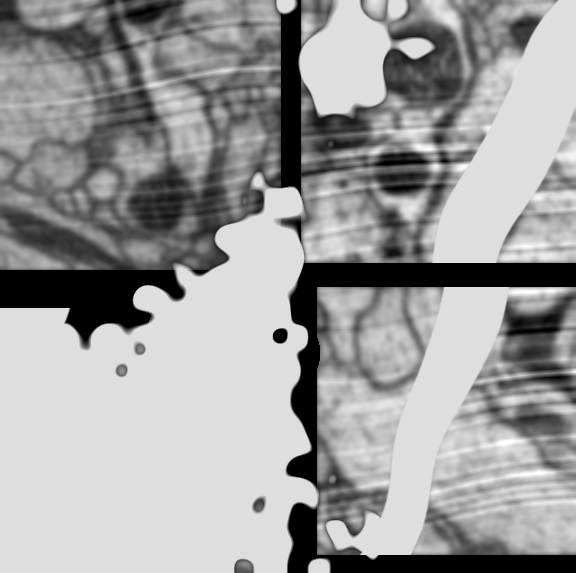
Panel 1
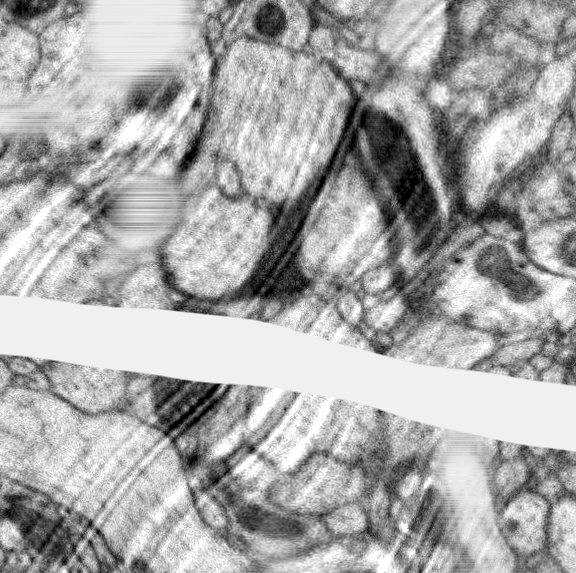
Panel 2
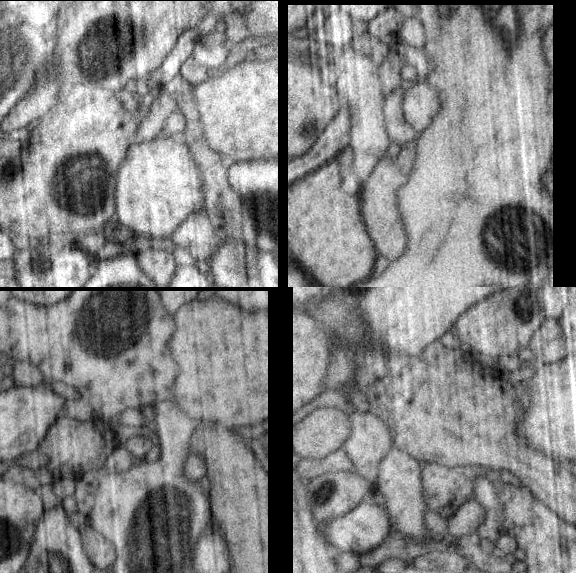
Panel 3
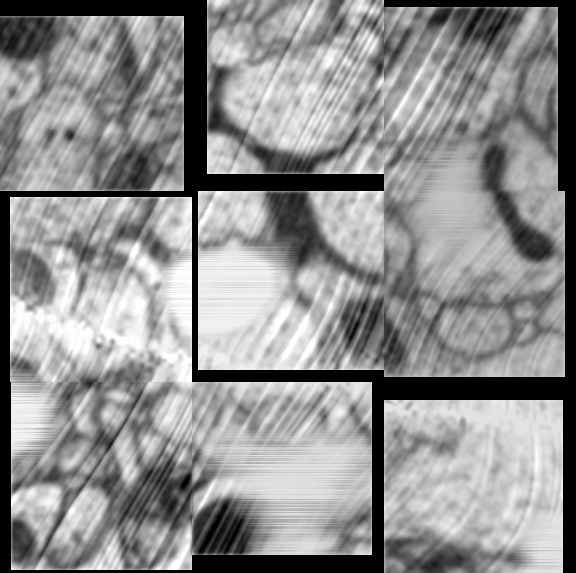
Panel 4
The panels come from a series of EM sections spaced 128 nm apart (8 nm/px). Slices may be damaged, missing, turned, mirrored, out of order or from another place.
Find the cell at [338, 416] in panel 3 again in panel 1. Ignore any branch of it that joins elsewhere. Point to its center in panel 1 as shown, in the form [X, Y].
[48, 168]

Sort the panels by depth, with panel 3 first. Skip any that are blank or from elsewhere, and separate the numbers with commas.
3, 4, 2, 1

